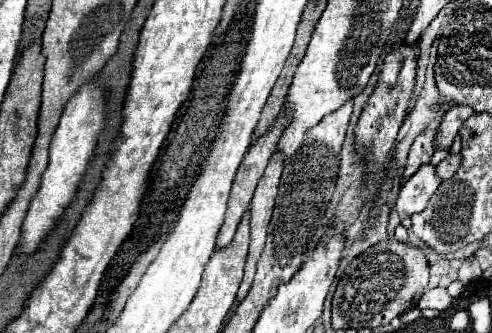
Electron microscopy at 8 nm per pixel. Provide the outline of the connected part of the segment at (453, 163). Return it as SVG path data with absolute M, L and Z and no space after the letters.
M448 155L446 159L442 159L440 163L438 163L438 167L436 167L436 171L438 171L438 175L442 177L442 179L448 179L448 177L452 177L456 171L458 171L458 167L460 167L460 163L462 163L462 155Z

